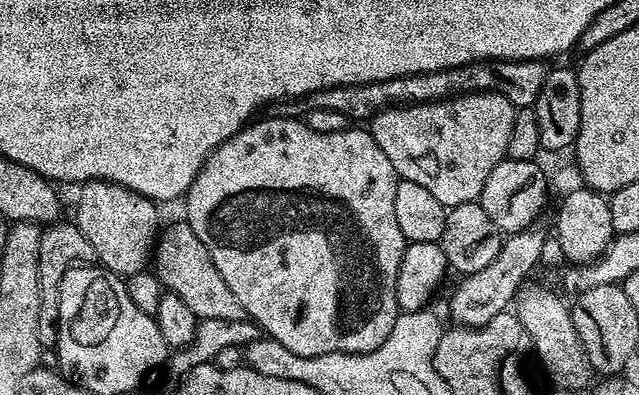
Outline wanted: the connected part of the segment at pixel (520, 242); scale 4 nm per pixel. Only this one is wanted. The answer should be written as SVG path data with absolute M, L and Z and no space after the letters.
M535 225L526 228L525 231L507 234L502 240L500 253L496 253L496 261L492 261L492 265L480 269L480 273L472 273L457 280L458 288L450 299L450 315L454 318L455 324L463 327L479 327L492 321L496 313L507 310L513 304L518 288L531 278L530 270L536 265L539 266L542 258L544 241L548 235L540 228L541 226Z

